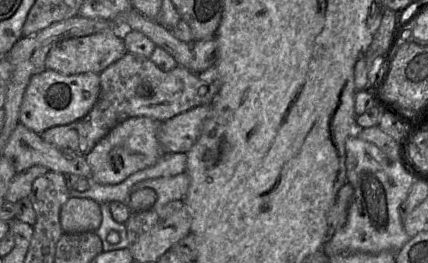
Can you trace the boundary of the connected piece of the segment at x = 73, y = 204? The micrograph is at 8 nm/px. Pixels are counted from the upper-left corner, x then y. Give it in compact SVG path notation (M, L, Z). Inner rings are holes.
M69 197L60 210L64 233L96 231L102 221L100 204L92 199Z

